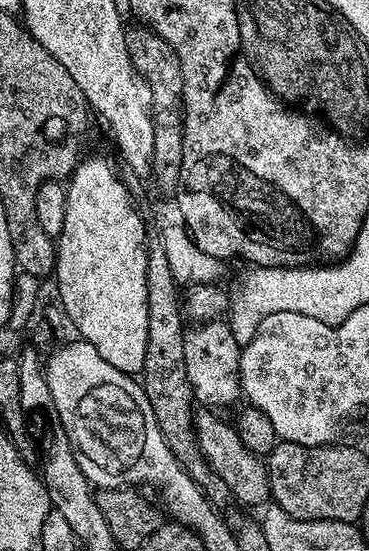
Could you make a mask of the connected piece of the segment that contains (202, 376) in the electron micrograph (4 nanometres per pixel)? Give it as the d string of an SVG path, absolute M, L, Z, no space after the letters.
M217 318L208 322L198 323L197 328L191 327L185 333L185 345L183 346L186 360L187 378L193 388L194 397L201 400L202 405L229 404L236 396L242 395L241 375L239 374L239 362L241 361L242 345L235 342L235 334L229 328L228 323Z

